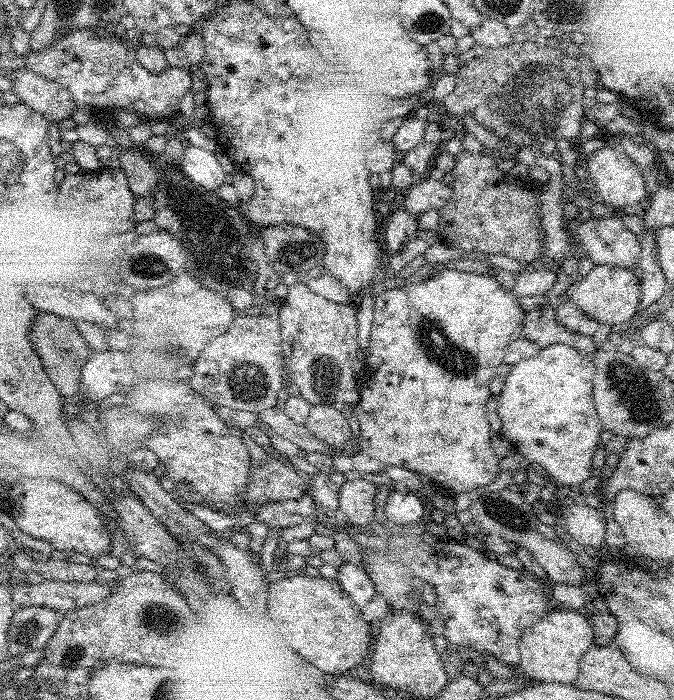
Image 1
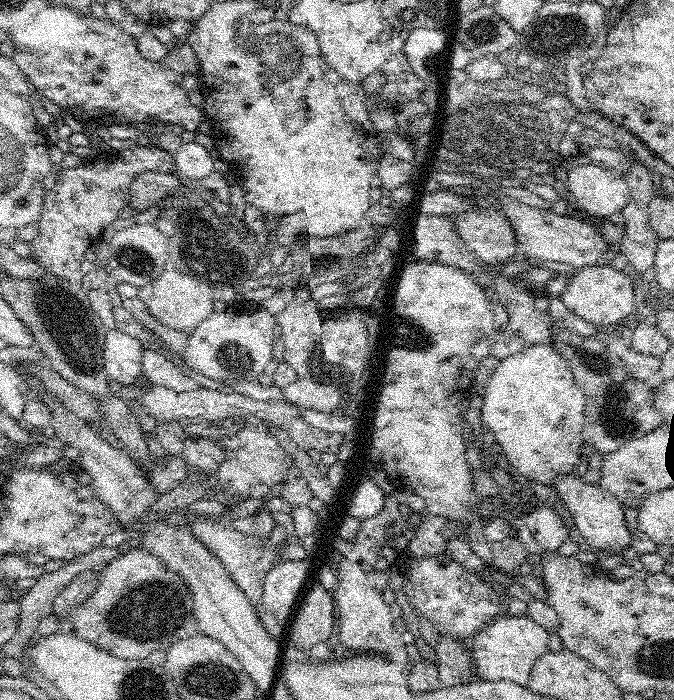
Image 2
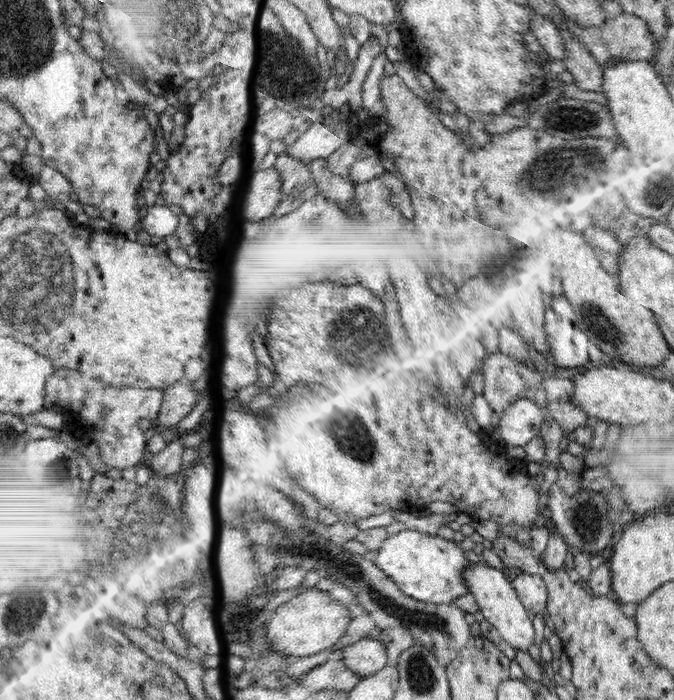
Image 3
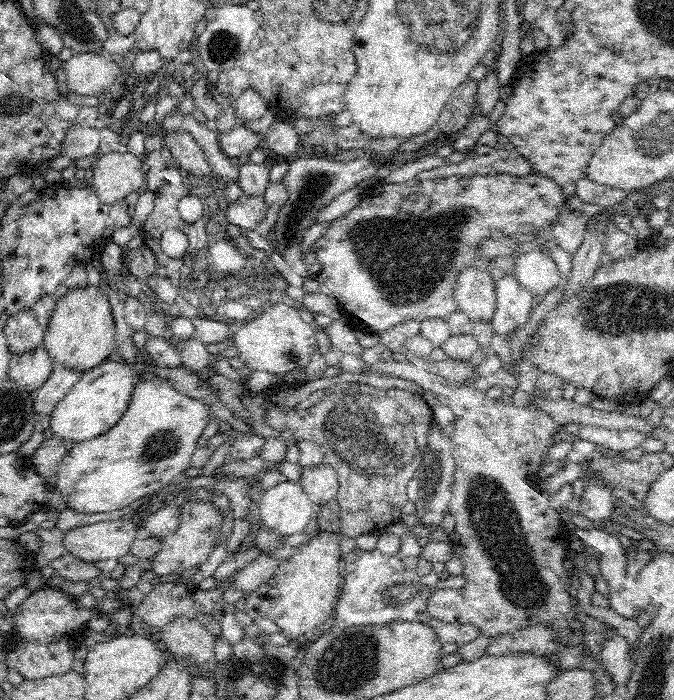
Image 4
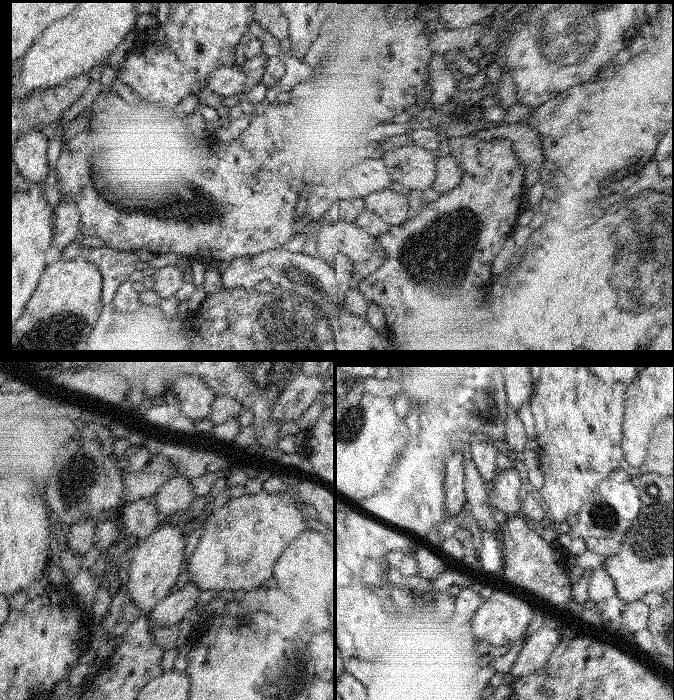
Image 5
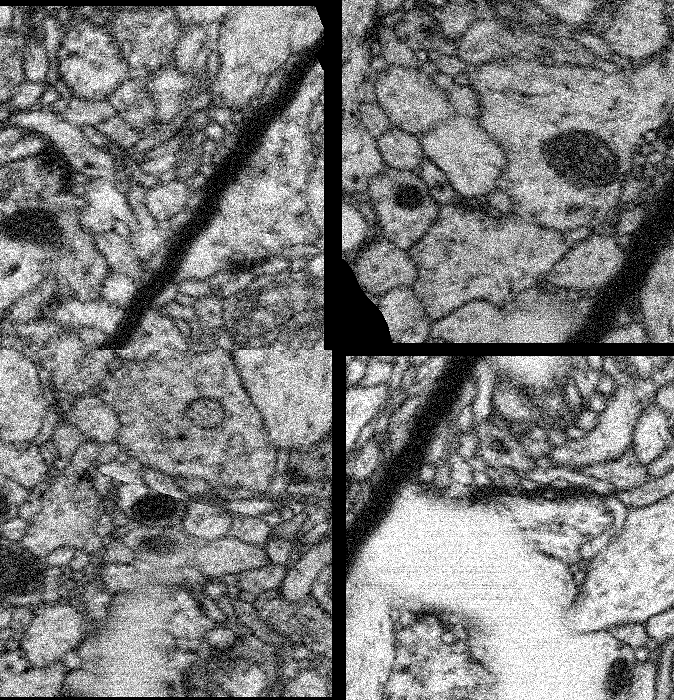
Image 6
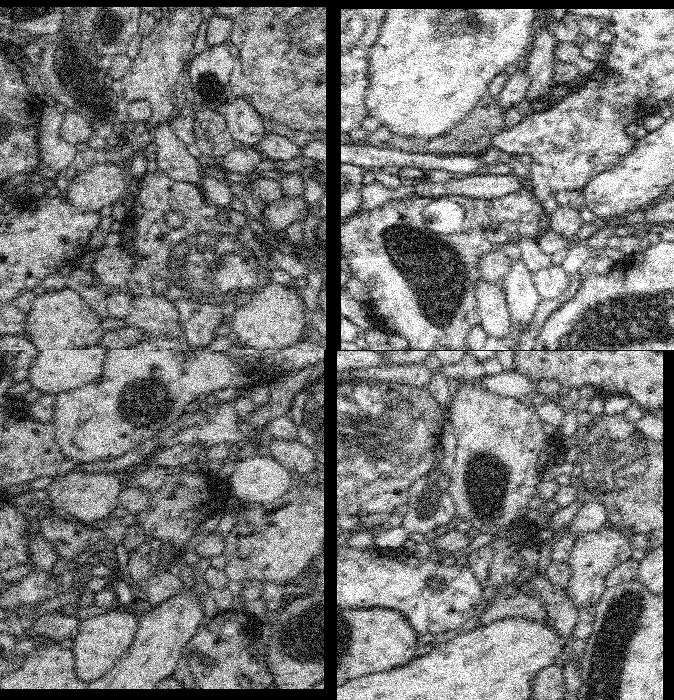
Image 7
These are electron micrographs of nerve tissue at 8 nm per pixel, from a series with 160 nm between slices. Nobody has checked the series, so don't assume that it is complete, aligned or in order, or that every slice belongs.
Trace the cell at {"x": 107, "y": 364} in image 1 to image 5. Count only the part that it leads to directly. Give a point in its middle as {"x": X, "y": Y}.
{"x": 368, "y": 175}

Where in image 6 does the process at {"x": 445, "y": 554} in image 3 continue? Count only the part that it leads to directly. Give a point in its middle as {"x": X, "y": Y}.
{"x": 463, "y": 156}

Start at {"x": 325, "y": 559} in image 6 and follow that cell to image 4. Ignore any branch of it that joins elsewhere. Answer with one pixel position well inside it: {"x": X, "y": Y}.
{"x": 246, "y": 213}

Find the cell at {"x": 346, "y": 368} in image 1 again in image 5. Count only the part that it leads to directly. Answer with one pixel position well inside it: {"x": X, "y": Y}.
{"x": 307, "y": 274}

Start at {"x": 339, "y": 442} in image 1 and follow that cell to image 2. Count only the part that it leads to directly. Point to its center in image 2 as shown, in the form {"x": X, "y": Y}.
{"x": 307, "y": 393}

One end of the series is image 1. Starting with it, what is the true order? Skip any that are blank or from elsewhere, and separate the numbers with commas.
1, 2, 3, 5, 4, 7, 6

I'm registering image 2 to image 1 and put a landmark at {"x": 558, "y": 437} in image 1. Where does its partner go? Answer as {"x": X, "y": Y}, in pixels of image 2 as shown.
{"x": 538, "y": 440}

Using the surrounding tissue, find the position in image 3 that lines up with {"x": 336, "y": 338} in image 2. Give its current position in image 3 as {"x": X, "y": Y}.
{"x": 294, "y": 340}

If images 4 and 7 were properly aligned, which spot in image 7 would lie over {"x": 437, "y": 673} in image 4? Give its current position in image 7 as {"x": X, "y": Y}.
{"x": 413, "y": 652}

